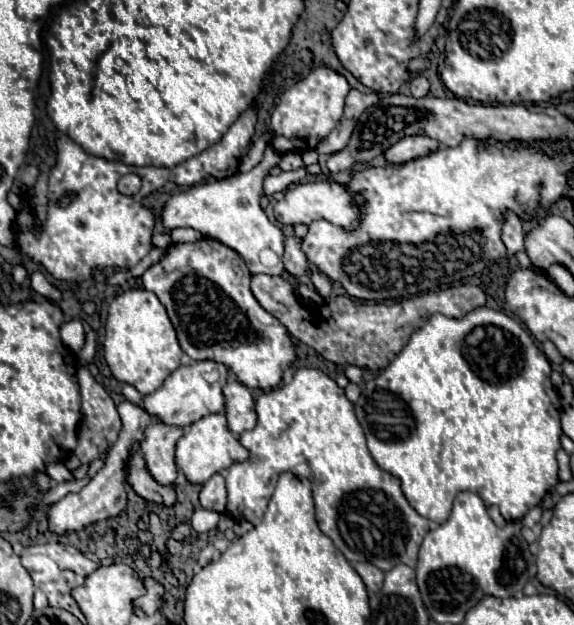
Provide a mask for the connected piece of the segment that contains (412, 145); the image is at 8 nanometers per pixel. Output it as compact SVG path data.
M408 136L408 138L402 138L400 142L396 142L394 146L390 146L384 152L384 158L390 164L404 164L408 160L426 156L426 154L434 152L436 148L438 148L438 142L428 136Z

